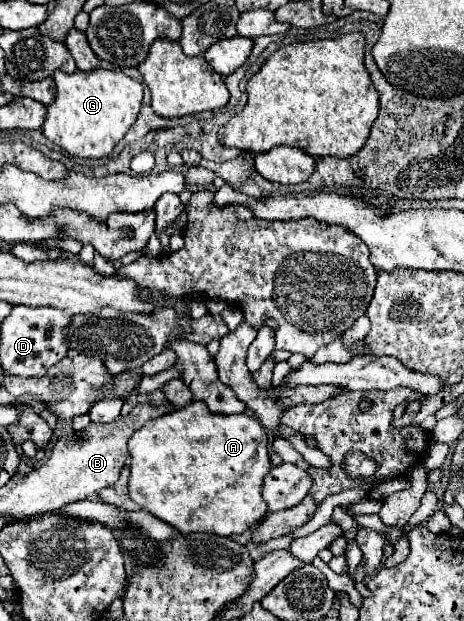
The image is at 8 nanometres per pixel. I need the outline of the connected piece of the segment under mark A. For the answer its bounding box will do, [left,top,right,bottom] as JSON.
[129,401,271,537]

